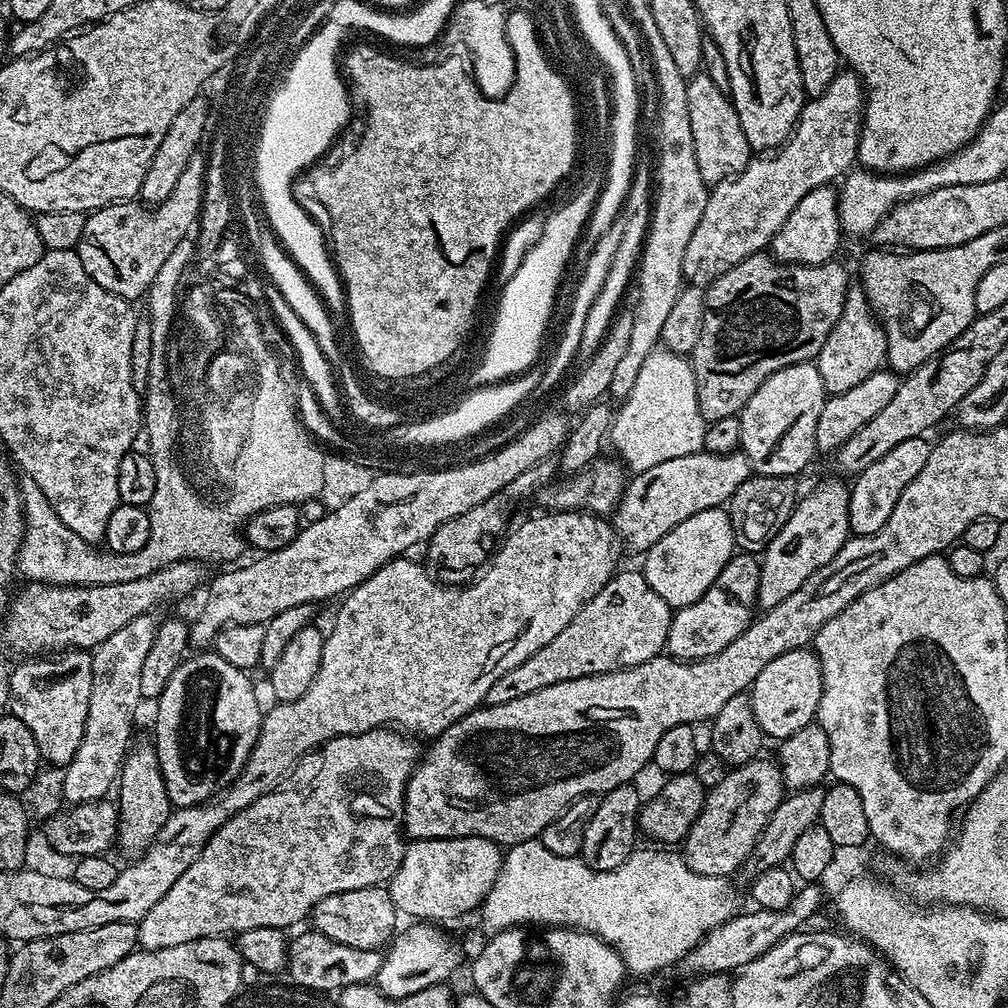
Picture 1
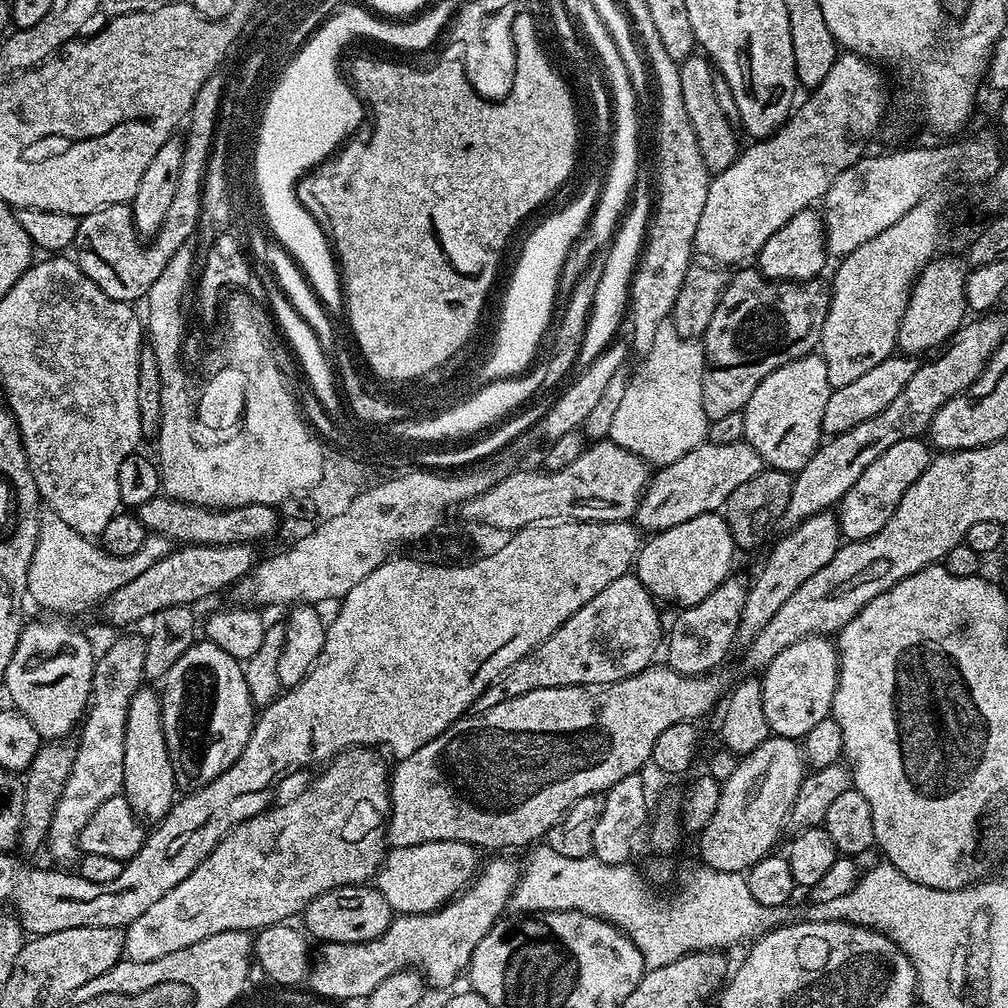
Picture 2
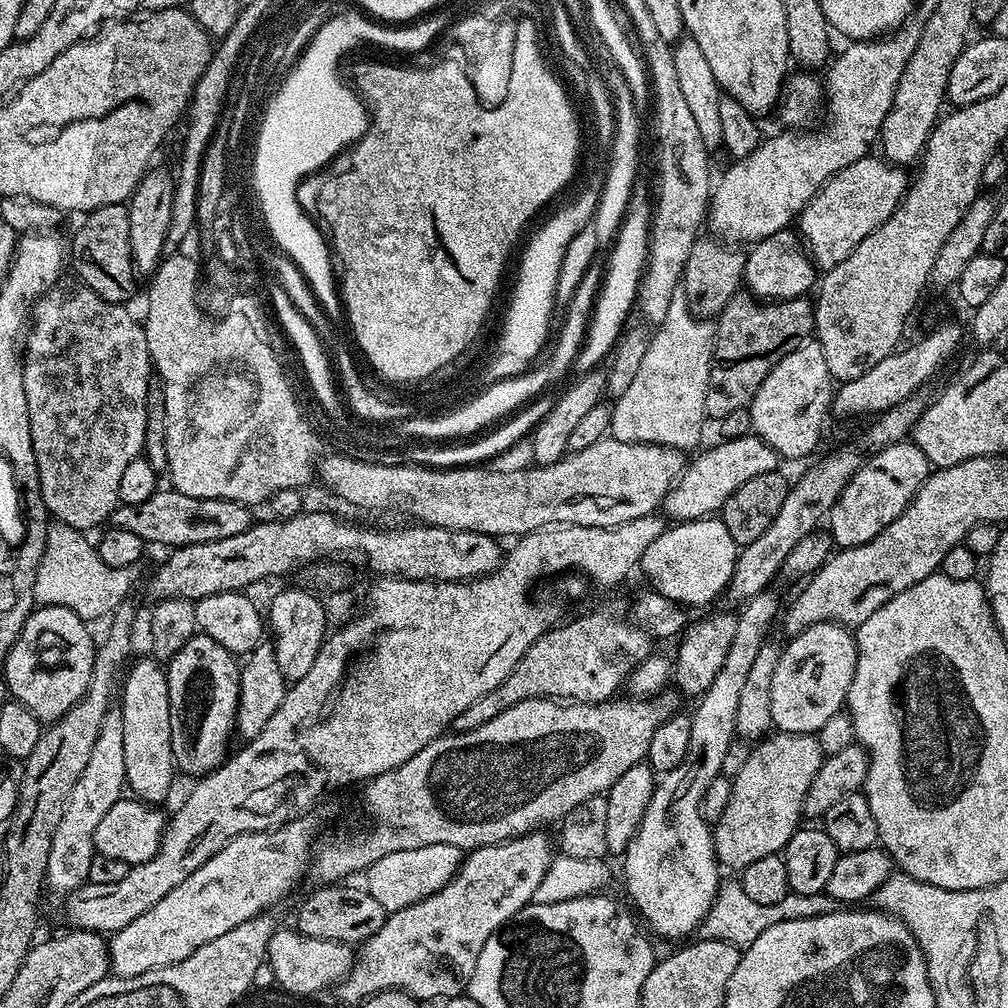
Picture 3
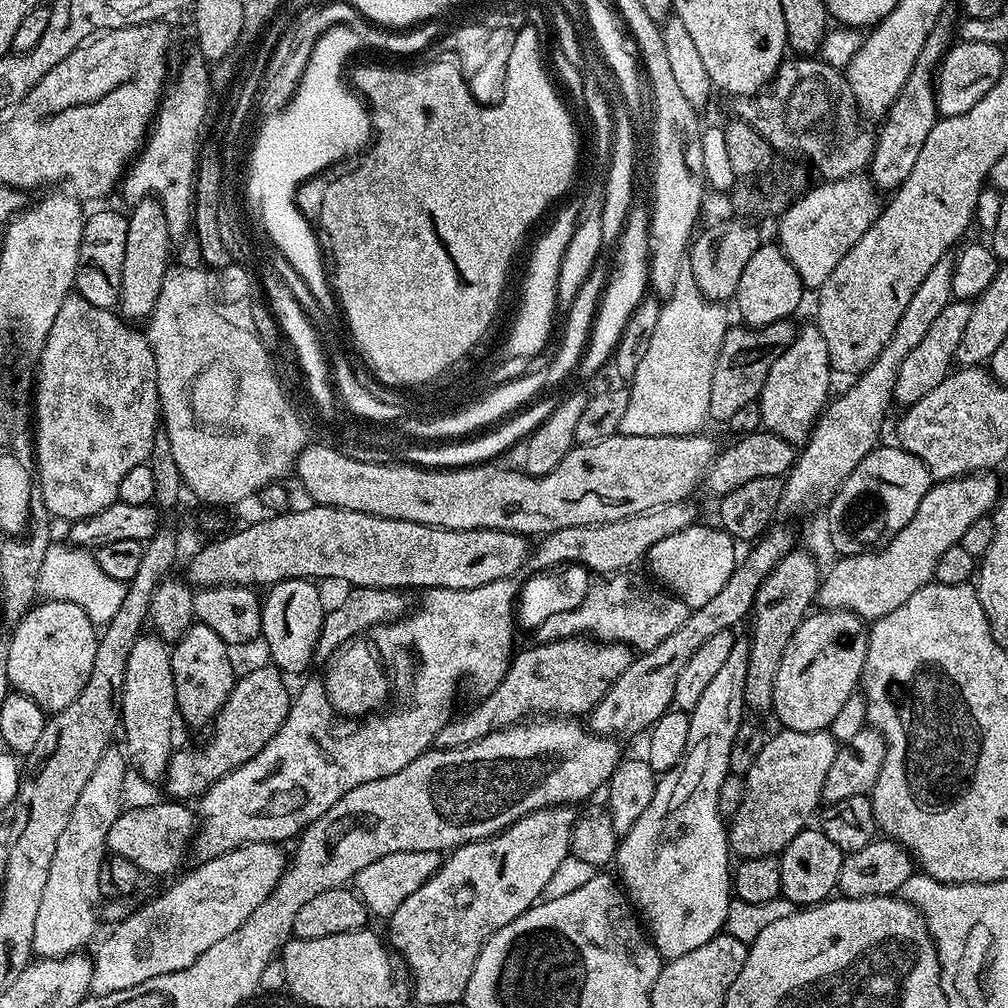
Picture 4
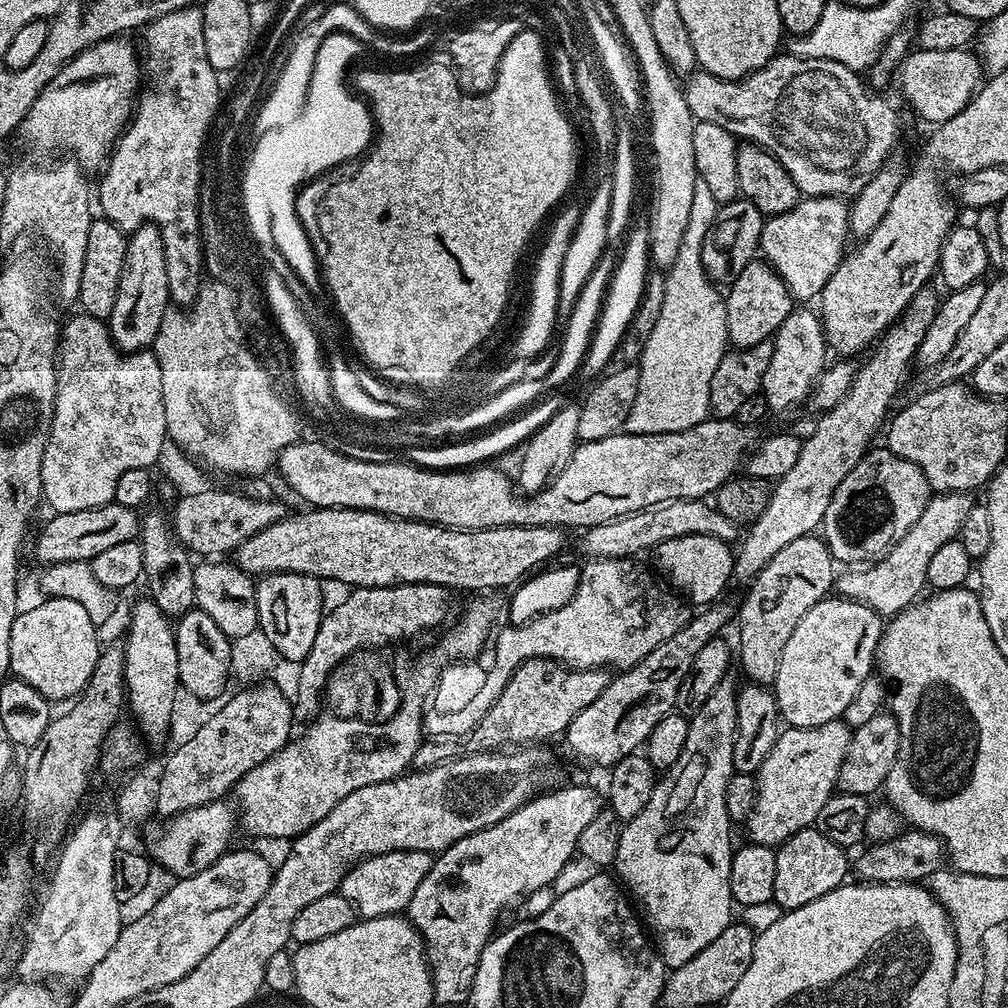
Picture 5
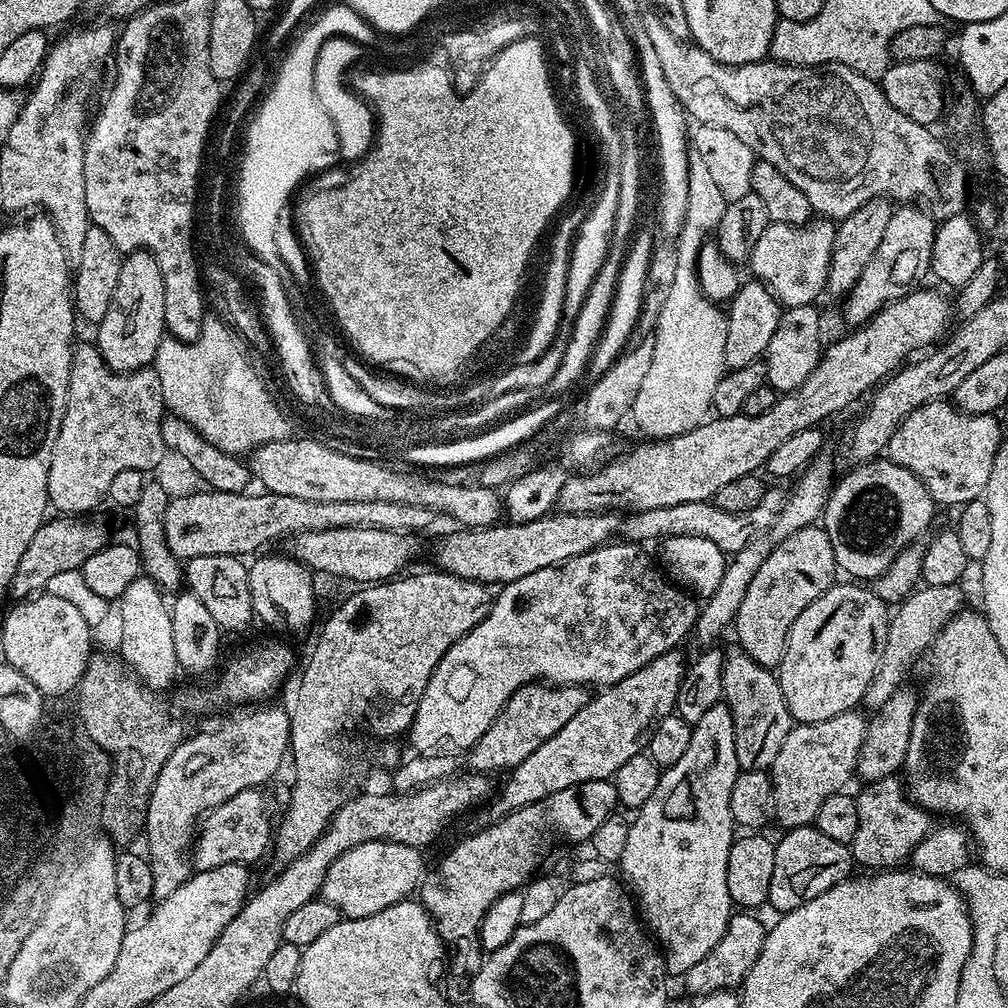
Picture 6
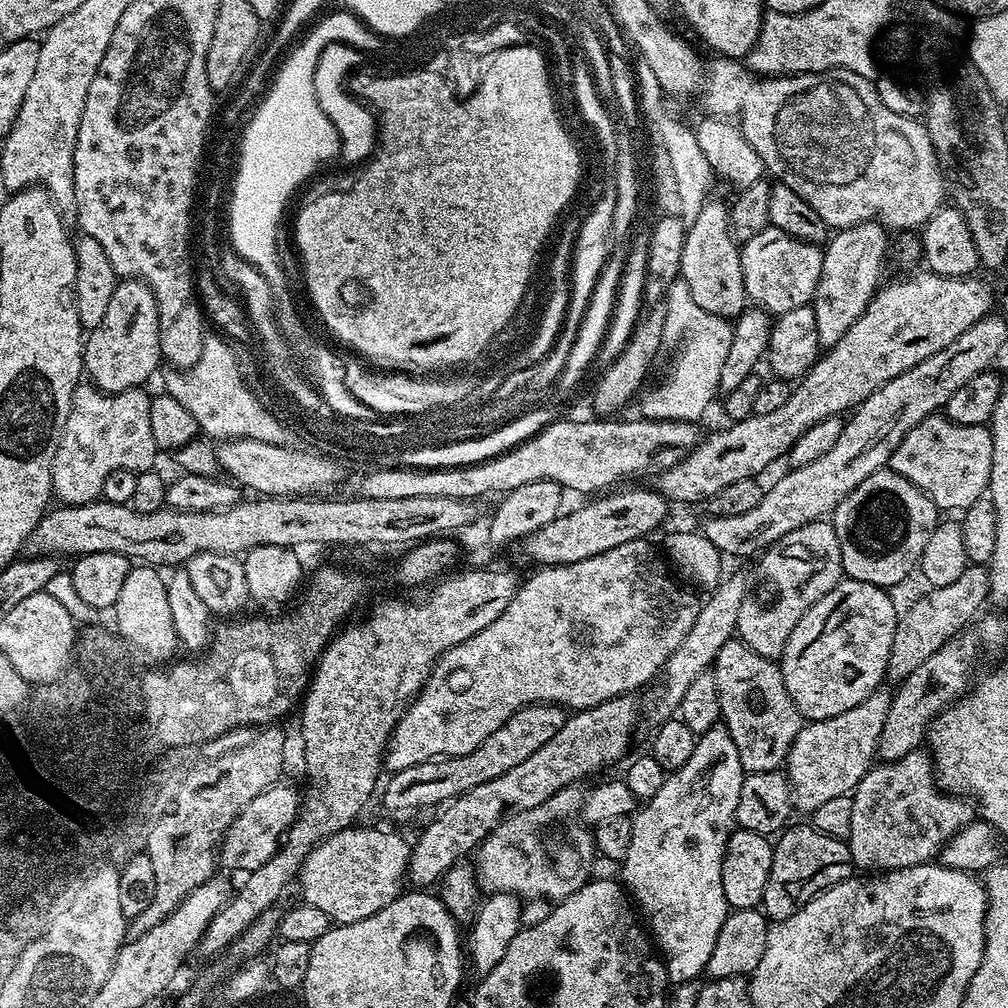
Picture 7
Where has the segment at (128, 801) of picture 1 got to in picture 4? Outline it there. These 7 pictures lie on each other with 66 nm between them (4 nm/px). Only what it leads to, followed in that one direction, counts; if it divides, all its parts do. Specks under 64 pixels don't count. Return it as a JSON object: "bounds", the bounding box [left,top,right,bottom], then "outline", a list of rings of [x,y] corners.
{"bounds":[120,634,178,781],"outline":[[[141,634],[134,642],[134,648],[126,661],[125,684],[121,694],[120,728],[124,732],[123,751],[127,759],[140,771],[144,780],[163,781],[168,774],[168,763],[174,751],[172,731],[178,725],[176,711],[176,695],[174,694],[174,670],[172,669],[172,653],[169,645],[165,644],[155,634]]]}

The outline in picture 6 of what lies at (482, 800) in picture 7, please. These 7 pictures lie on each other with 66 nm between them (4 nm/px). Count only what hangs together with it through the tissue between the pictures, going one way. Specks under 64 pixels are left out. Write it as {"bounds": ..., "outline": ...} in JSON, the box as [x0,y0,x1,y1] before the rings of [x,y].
{"bounds":[486,650,686,817],"outline":[[[673,650],[666,654],[658,654],[658,658],[654,658],[654,662],[650,662],[642,670],[630,674],[622,682],[609,684],[603,690],[597,691],[600,693],[597,696],[595,693],[589,699],[588,704],[582,706],[582,710],[578,710],[578,714],[574,714],[574,718],[570,718],[570,722],[566,722],[566,726],[562,726],[558,734],[554,734],[554,738],[542,742],[542,746],[538,746],[538,750],[534,750],[534,754],[530,754],[526,762],[522,762],[517,768],[507,773],[508,781],[501,786],[500,797],[497,800],[495,797],[487,805],[486,811],[489,812],[489,817],[507,816],[508,813],[519,808],[525,808],[538,803],[539,800],[550,798],[550,794],[558,794],[558,790],[575,788],[582,782],[612,780],[618,766],[623,766],[629,758],[639,756],[645,751],[646,737],[656,727],[659,720],[663,716],[673,715],[686,667],[686,659],[684,660],[682,653],[683,651]]]}

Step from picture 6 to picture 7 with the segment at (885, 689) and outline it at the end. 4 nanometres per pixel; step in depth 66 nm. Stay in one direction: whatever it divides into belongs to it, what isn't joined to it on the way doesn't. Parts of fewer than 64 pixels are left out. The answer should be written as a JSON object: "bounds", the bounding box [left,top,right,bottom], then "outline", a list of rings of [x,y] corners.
{"bounds":[887,566,989,682],"outline":[[[969,566],[950,586],[938,586],[928,588],[925,596],[920,596],[908,609],[899,613],[896,629],[894,630],[894,646],[890,646],[890,658],[888,659],[887,679],[893,682],[904,680],[930,654],[934,654],[947,644],[948,641],[957,639],[960,632],[976,616],[976,611],[983,606],[984,600],[989,599],[988,591],[988,570],[984,566]]]}

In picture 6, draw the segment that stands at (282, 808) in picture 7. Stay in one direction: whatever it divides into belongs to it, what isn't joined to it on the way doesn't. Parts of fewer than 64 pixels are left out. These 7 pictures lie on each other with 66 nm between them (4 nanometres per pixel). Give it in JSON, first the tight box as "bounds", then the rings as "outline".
{"bounds":[190,788,274,872],"outline":[[[247,788],[242,790],[234,798],[218,808],[213,808],[202,821],[202,827],[197,831],[195,841],[192,845],[190,859],[196,872],[214,870],[218,866],[230,866],[231,864],[243,864],[252,866],[255,860],[265,859],[270,845],[274,840],[274,816],[268,813],[268,800],[263,796],[260,788]]]}

